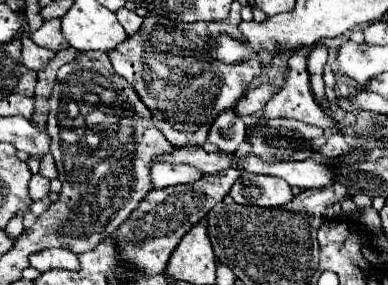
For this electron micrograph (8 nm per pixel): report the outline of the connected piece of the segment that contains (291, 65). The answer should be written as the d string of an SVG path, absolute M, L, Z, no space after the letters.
M306 48L290 52L286 82L264 106L264 118L260 122L266 122L268 118L286 116L320 128L338 128L338 124L328 118L326 112L314 100L314 94L310 90L310 74L306 70L306 56Z

